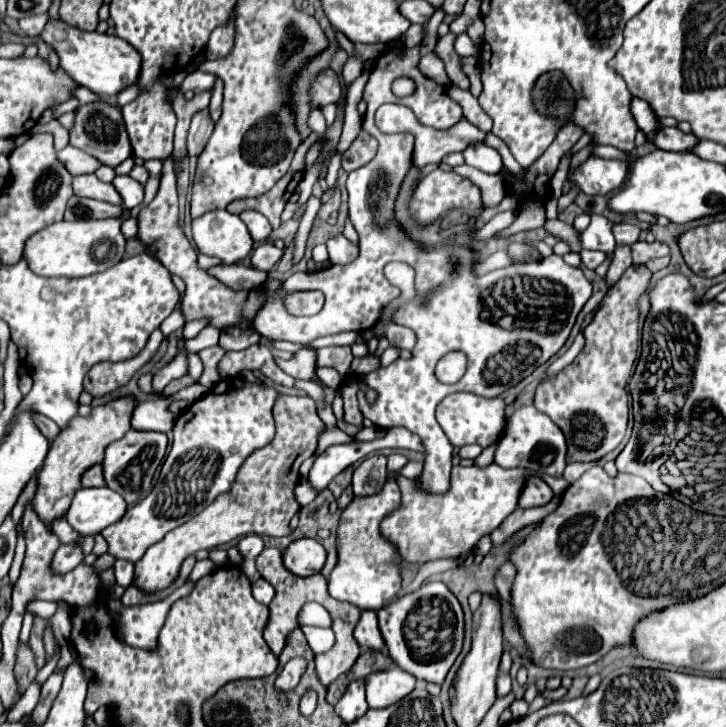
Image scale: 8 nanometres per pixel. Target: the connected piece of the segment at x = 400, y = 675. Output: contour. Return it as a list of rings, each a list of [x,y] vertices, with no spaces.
[[[392,665],[386,671],[372,673],[366,677],[366,697],[368,705],[372,709],[384,709],[408,693],[412,693],[416,687],[416,677],[408,671],[400,669],[398,665]]]

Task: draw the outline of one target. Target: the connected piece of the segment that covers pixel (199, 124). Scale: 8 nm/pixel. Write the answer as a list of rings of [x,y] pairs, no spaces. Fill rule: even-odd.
[[[204,109],[192,117],[190,131],[188,131],[188,153],[190,153],[190,157],[198,157],[202,153],[208,137],[212,135],[212,129],[214,129],[214,123],[208,115],[208,109]]]

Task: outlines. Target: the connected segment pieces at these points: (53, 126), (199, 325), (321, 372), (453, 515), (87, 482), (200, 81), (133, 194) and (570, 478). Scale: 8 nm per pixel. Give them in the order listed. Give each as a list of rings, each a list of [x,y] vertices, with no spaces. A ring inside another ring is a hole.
[[[52,120],[47,124],[37,123],[29,133],[32,133],[32,131],[52,133],[56,151],[63,149],[69,144],[69,133],[57,120]]]
[[[194,319],[194,321],[188,321],[188,325],[184,325],[184,339],[192,339],[196,337],[204,327],[208,325],[208,319]]]
[[[319,367],[316,374],[325,385],[334,390],[336,390],[342,382],[342,378],[339,373],[331,367]]]
[[[490,465],[480,469],[472,467],[452,467],[452,489],[444,497],[428,497],[416,489],[414,479],[398,477],[402,491],[402,509],[390,513],[382,521],[382,533],[394,541],[406,563],[426,563],[440,557],[460,557],[462,553],[474,549],[478,539],[492,533],[516,507],[518,497],[526,481],[534,475],[530,469],[504,469],[500,465]]]
[[[92,465],[90,469],[86,469],[86,473],[82,475],[82,487],[104,487],[100,465]]]
[[[196,71],[196,73],[188,73],[186,75],[186,81],[182,85],[182,91],[188,91],[188,89],[194,89],[194,93],[214,91],[214,83],[216,83],[216,75],[214,73]]]
[[[128,175],[116,177],[112,185],[120,193],[120,197],[124,201],[124,207],[132,209],[132,207],[138,207],[144,201],[144,187],[138,181],[134,181],[132,177],[128,177]]]
[[[568,463],[566,465],[566,469],[564,469],[564,479],[568,481],[568,483],[574,483],[588,467],[592,467],[594,463],[590,463],[590,465],[584,465],[584,463]]]

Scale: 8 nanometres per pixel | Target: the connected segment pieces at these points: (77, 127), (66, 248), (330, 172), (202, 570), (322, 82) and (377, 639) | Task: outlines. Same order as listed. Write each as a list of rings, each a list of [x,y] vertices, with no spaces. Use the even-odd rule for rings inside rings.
[[[104,99],[80,105],[80,111],[76,113],[76,121],[70,129],[70,145],[82,149],[84,153],[100,159],[104,165],[110,165],[110,167],[120,165],[124,159],[128,159],[132,155],[122,111]]]
[[[124,211],[124,217],[110,219],[110,221],[60,221],[60,223],[52,223],[46,229],[40,229],[38,233],[28,237],[28,241],[24,243],[24,259],[26,259],[28,267],[36,275],[42,275],[42,277],[86,277],[86,275],[110,269],[124,255],[126,239],[120,231],[120,225],[126,217],[128,217],[128,211]]]
[[[335,154],[328,165],[325,181],[330,190],[333,190],[336,183],[338,171],[341,168],[341,158],[342,154]]]
[[[209,558],[197,561],[188,578],[188,581],[196,582],[200,578],[212,573],[214,569],[216,569],[216,566]]]
[[[324,71],[318,75],[314,87],[312,87],[312,107],[320,109],[324,105],[336,103],[340,99],[340,81],[334,71]]]
[[[372,609],[360,611],[360,619],[354,627],[354,639],[358,641],[360,647],[368,647],[368,649],[382,649],[384,647],[384,639],[378,631],[376,611],[372,611]]]

